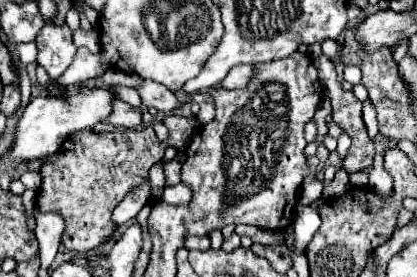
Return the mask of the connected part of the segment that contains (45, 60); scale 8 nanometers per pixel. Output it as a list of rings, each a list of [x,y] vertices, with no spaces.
[[[46,24],[38,32],[34,42],[38,46],[36,64],[42,66],[50,74],[50,78],[62,76],[76,54],[76,46],[72,44],[72,30],[68,28],[68,24]]]

